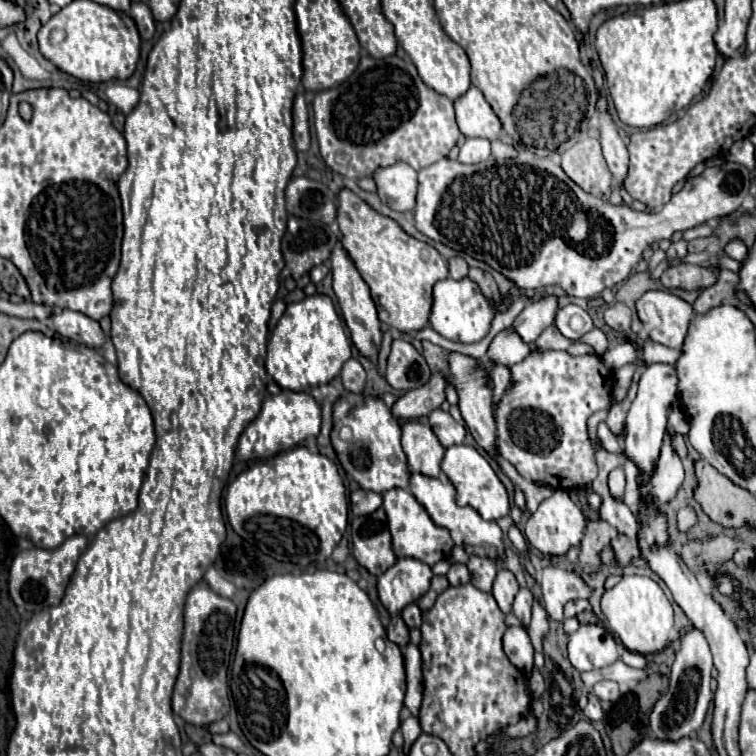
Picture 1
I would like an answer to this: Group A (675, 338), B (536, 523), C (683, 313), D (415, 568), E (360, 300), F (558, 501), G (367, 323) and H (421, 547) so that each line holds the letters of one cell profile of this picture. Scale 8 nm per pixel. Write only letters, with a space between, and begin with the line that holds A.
A C
B F
D
E G
H

